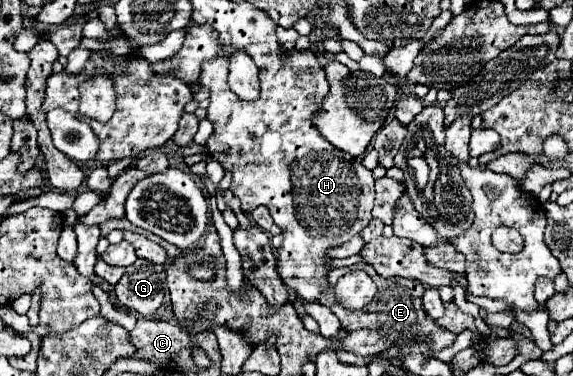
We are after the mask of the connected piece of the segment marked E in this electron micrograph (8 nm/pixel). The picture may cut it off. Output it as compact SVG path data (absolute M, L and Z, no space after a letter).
M359 262L355 266L351 266L351 270L365 270L375 286L377 286L377 294L375 298L363 308L363 310L345 310L343 306L337 304L335 296L333 296L333 286L329 284L329 288L319 296L319 304L325 304L327 308L331 308L331 312L339 318L341 326L349 332L353 330L361 330L361 328L369 328L369 330L375 330L375 332L381 332L381 336L389 336L393 338L393 342L399 346L399 344L405 344L405 340L413 342L415 336L419 334L429 334L431 338L425 342L425 344L417 344L417 346L409 346L409 348L401 348L399 346L399 360L403 360L405 354L427 354L431 356L435 350L441 350L441 348L447 348L455 342L455 334L451 332L445 332L441 330L433 320L429 320L429 316L425 316L423 312L423 304L421 304L421 298L423 298L423 284L417 284L417 280L405 280L405 278L381 278L373 272L373 268L369 268L367 264Z

